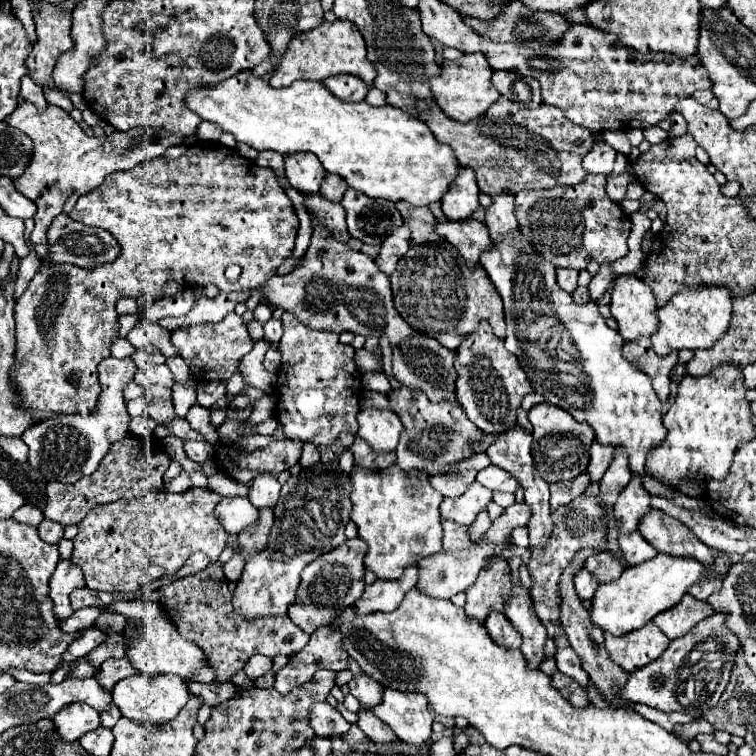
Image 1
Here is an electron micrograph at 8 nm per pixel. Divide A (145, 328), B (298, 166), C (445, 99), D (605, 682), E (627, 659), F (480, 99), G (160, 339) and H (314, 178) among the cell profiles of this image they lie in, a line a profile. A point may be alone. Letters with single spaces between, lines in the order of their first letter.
A G
B H
C F
D
E

